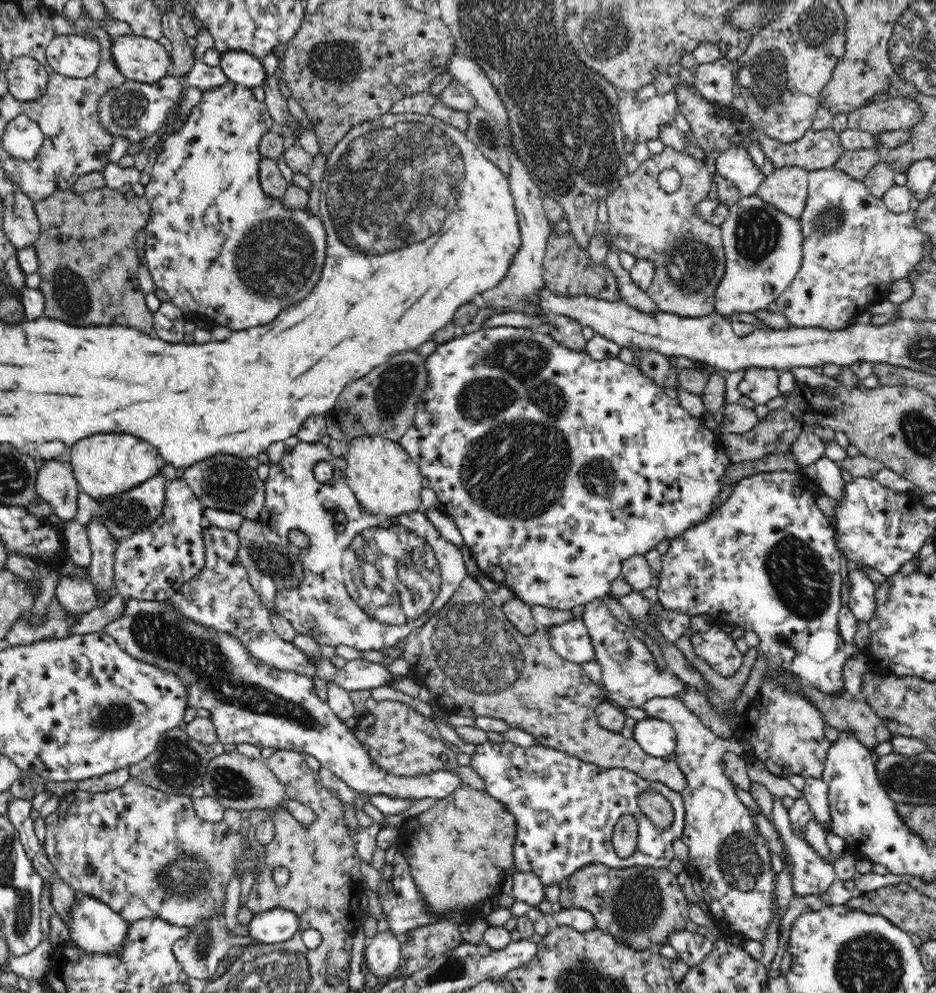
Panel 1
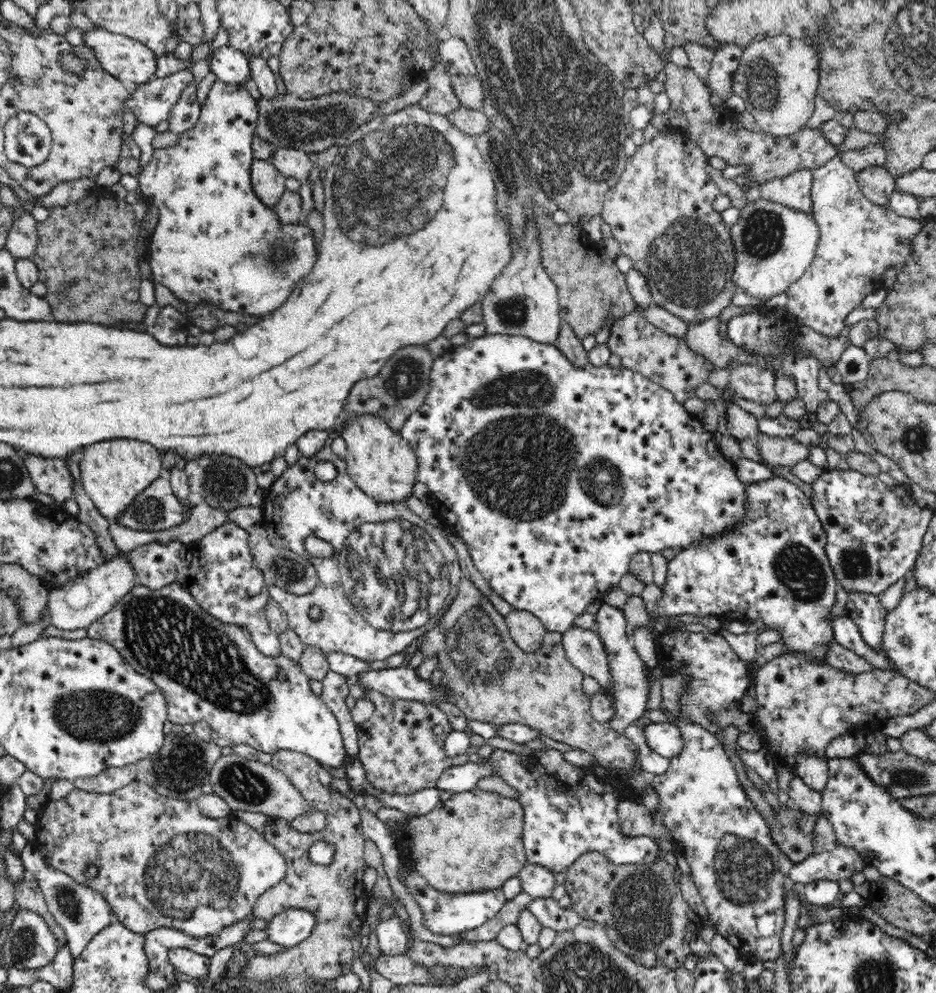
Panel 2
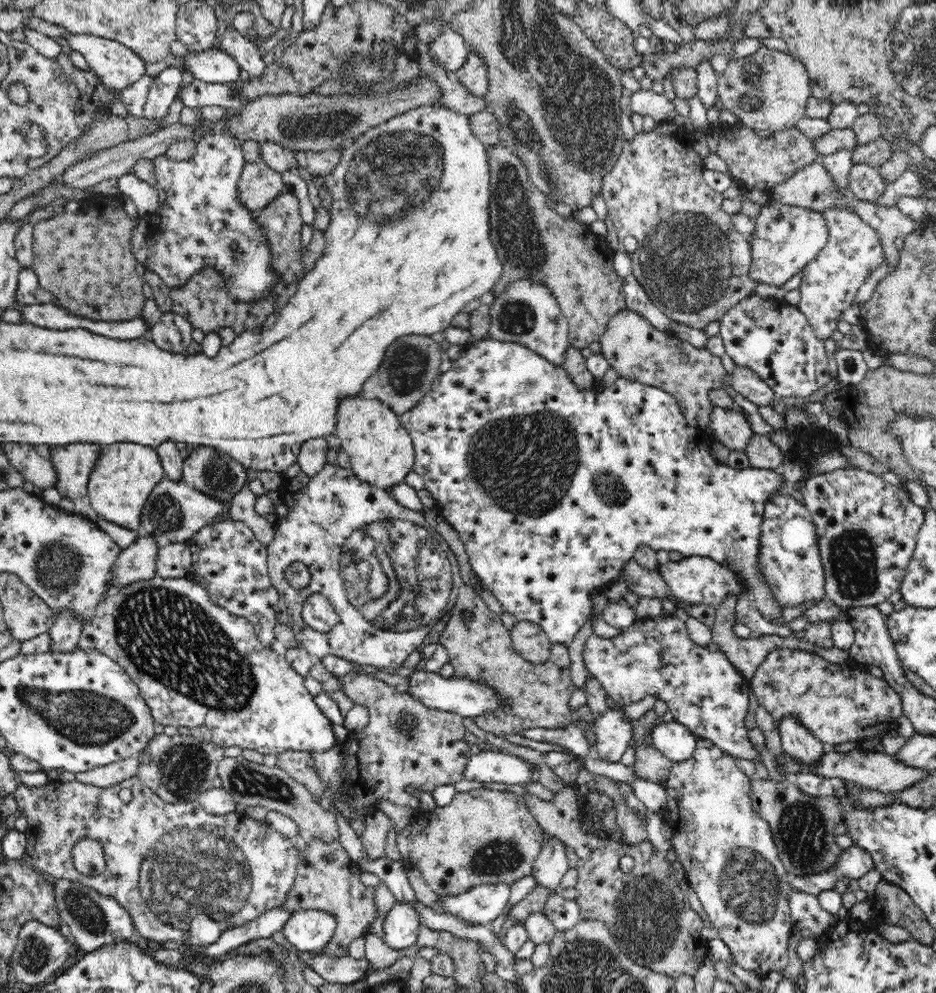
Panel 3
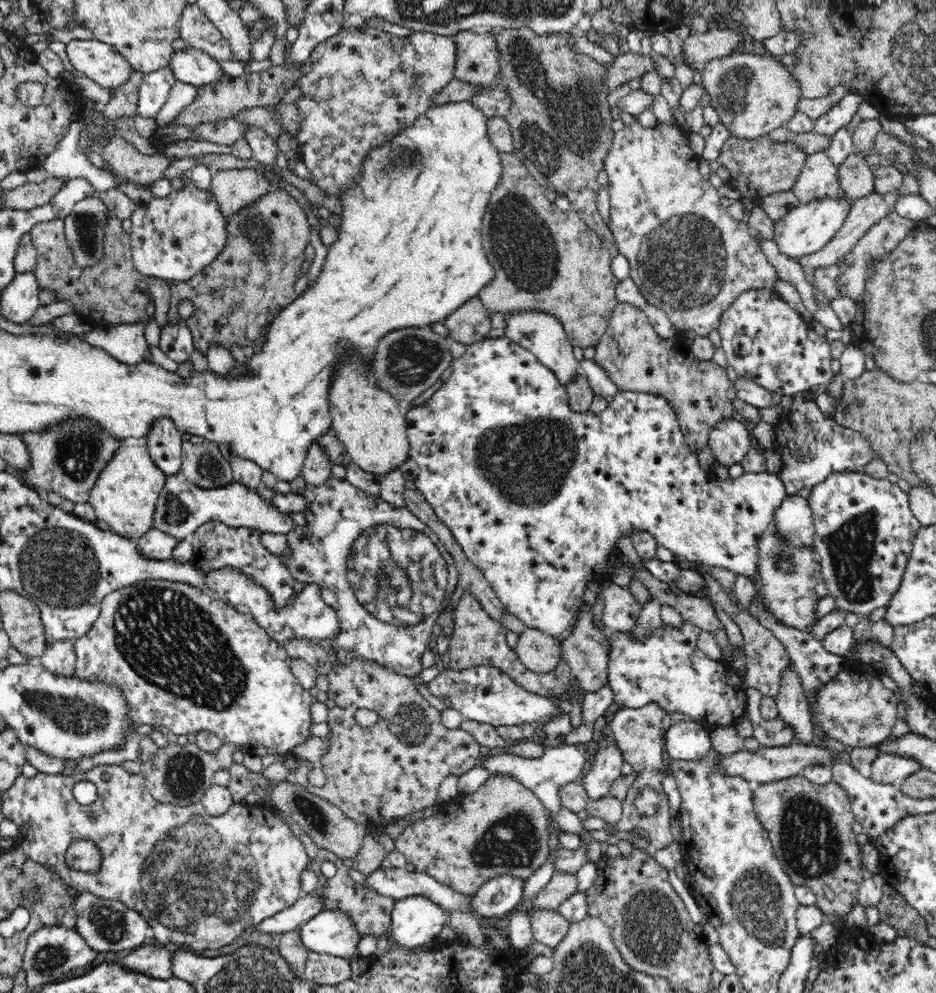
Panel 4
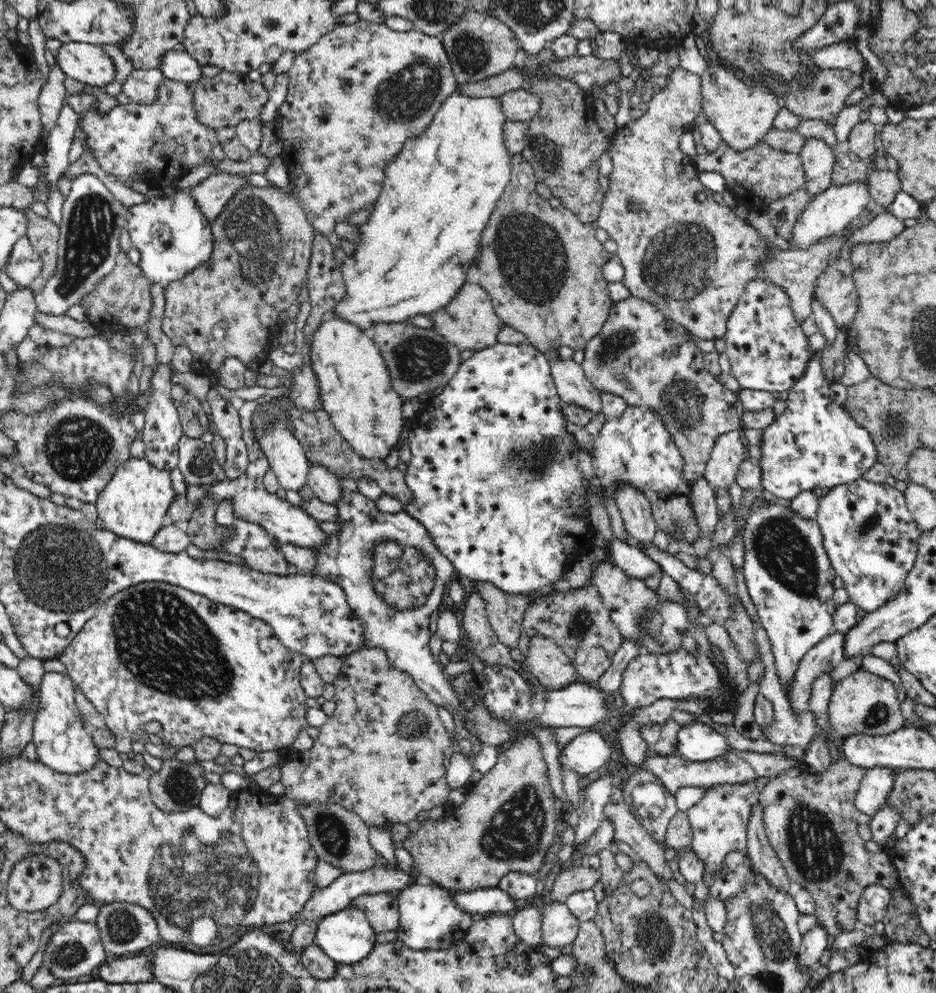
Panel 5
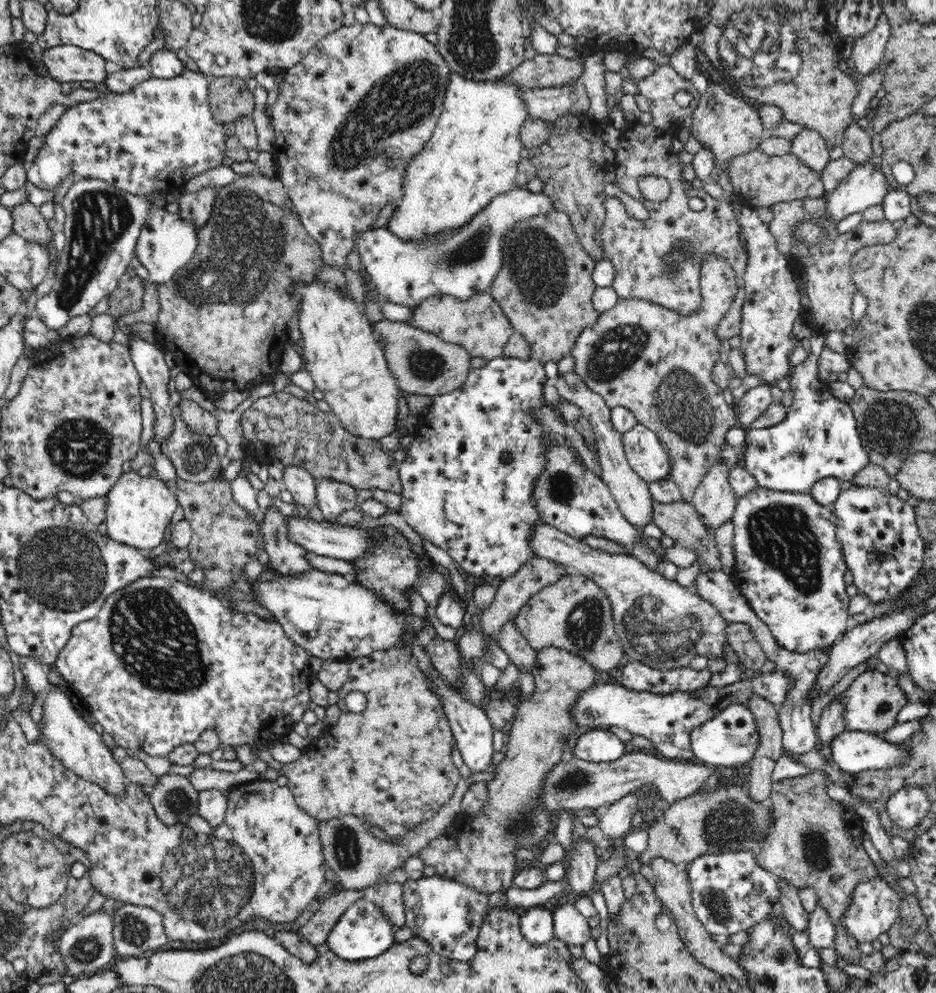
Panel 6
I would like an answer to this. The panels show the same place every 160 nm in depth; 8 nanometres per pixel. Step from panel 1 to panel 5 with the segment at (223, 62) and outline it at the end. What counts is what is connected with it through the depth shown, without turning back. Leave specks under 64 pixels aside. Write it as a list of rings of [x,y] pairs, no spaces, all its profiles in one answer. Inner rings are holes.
[[[170,50],[162,56],[158,70],[166,79],[196,84],[202,78],[201,67],[187,51]]]

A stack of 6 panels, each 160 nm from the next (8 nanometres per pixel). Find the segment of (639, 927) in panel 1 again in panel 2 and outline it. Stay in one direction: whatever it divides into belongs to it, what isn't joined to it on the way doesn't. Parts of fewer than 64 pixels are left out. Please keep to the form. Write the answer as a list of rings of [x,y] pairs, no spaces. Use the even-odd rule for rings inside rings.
[[[582,852],[565,871],[565,886],[571,898],[570,907],[582,919],[590,919],[604,927],[615,947],[644,967],[666,966],[671,970],[684,967],[686,956],[691,954],[690,941],[698,937],[704,926],[700,918],[684,901],[672,875],[673,865],[664,859],[650,863],[616,864],[601,852]]]

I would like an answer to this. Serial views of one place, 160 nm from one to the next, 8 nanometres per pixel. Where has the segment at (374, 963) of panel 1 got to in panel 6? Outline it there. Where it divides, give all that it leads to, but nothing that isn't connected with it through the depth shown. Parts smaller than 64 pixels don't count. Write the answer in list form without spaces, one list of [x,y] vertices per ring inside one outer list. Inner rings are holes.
[[[437,873],[432,876],[423,876],[417,880],[409,879],[401,885],[406,911],[405,925],[412,928],[415,936],[429,942],[434,952],[445,959],[469,963],[476,956],[478,950],[479,930],[484,922],[484,914],[488,910],[488,894],[466,886],[464,882],[458,882],[458,880],[446,878]]]

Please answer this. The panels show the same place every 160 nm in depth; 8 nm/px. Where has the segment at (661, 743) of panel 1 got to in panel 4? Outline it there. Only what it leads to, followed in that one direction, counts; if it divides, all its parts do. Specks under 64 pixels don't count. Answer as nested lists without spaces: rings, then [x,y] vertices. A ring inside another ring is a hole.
[[[688,719],[672,725],[664,736],[672,760],[699,761],[713,750],[709,730],[696,721]]]

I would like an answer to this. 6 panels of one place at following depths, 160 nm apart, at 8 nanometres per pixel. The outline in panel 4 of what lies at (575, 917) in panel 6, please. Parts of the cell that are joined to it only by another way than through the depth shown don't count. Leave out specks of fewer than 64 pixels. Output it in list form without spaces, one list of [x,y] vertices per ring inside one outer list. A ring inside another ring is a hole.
[[[531,910],[531,925],[533,937],[537,942],[542,942],[554,948],[566,936],[570,921],[566,920],[557,910]]]

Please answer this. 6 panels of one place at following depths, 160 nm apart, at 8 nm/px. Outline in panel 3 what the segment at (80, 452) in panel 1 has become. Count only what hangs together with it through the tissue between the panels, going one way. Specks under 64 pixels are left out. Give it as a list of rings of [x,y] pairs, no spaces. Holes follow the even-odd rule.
[[[133,442],[106,445],[89,478],[89,502],[99,518],[126,530],[139,532],[142,528],[144,506],[154,488],[164,478],[160,457],[152,446],[142,446]]]

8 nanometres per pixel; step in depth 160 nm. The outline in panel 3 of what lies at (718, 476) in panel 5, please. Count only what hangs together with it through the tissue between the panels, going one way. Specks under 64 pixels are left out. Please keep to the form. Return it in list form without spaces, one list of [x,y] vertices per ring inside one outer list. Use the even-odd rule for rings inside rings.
[[[715,407],[709,424],[716,440],[730,452],[741,453],[750,442],[753,431],[742,413]]]

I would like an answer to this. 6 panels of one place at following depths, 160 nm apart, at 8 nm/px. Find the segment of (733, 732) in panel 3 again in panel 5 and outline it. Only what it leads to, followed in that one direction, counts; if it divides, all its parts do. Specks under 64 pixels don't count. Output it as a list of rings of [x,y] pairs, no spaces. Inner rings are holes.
[[[685,649],[674,654],[639,654],[633,658],[623,672],[621,687],[619,688],[624,702],[629,706],[645,707],[656,702],[658,698],[705,698],[713,704],[715,710],[728,709],[728,704],[736,700],[742,692],[736,687],[726,686],[716,667],[710,663],[708,656],[699,651],[694,657]]]

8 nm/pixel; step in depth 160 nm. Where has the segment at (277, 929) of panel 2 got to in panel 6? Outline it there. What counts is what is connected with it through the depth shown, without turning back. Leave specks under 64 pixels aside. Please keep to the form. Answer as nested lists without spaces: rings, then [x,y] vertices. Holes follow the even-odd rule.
[[[360,897],[337,920],[332,932],[328,935],[326,943],[334,954],[346,960],[360,961],[367,958],[376,958],[397,943],[394,939],[394,933],[398,929],[390,922],[390,919],[382,910],[376,906],[376,903]]]

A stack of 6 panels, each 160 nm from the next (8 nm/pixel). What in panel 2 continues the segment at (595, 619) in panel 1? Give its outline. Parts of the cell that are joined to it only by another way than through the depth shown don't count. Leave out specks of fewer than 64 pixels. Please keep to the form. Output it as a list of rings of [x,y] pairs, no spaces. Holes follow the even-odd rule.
[[[608,604],[602,605],[596,615],[597,627],[596,632],[605,647],[609,652],[609,663],[611,668],[611,675],[615,682],[615,687],[608,692],[613,701],[614,716],[606,722],[606,727],[612,729],[618,739],[624,737],[624,731],[628,726],[638,724],[638,720],[646,711],[646,702],[648,698],[648,677],[646,672],[648,668],[638,658],[638,653],[634,649],[628,631],[628,620],[625,617],[625,612],[614,606]]]

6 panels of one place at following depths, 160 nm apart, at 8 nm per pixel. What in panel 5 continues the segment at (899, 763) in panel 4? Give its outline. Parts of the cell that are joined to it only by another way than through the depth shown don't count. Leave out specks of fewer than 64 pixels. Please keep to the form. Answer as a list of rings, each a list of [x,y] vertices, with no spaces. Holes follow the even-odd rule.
[[[874,768],[866,772],[861,780],[858,792],[854,796],[854,805],[869,820],[884,805],[886,796],[892,790],[895,770],[892,768]]]

